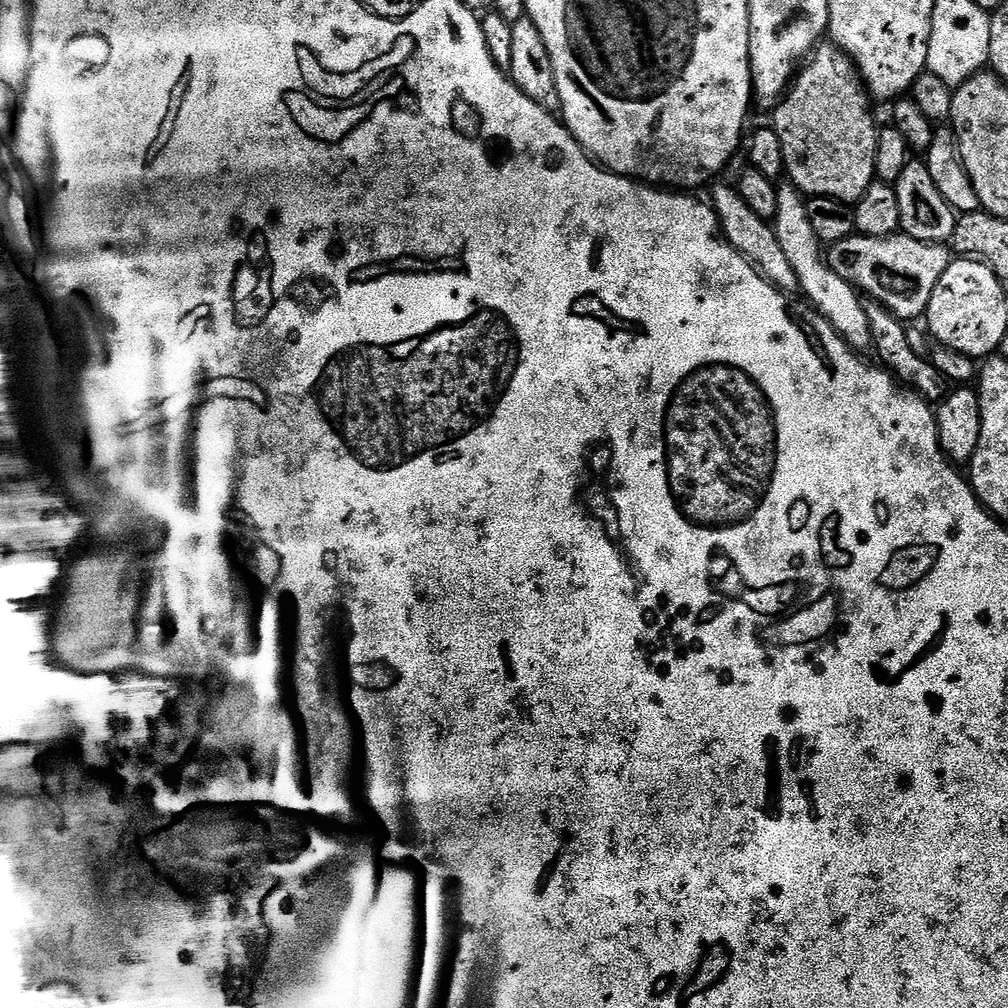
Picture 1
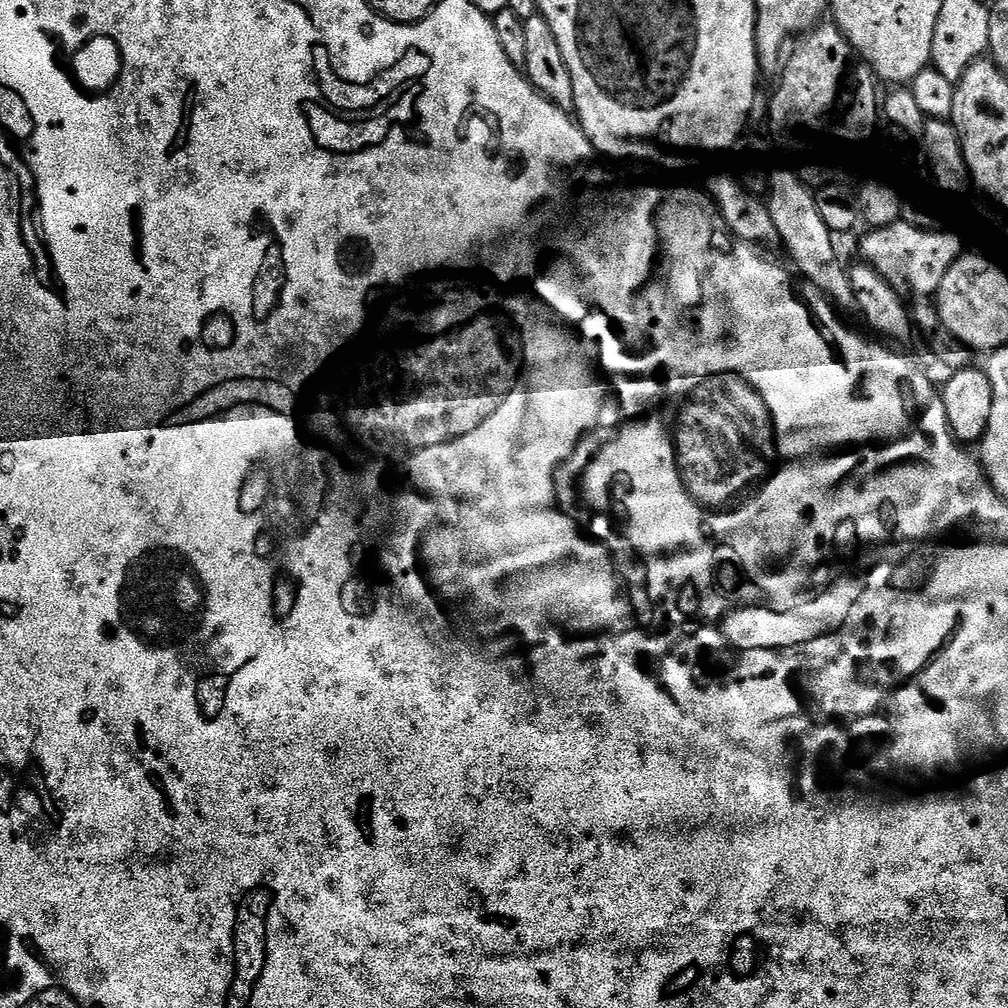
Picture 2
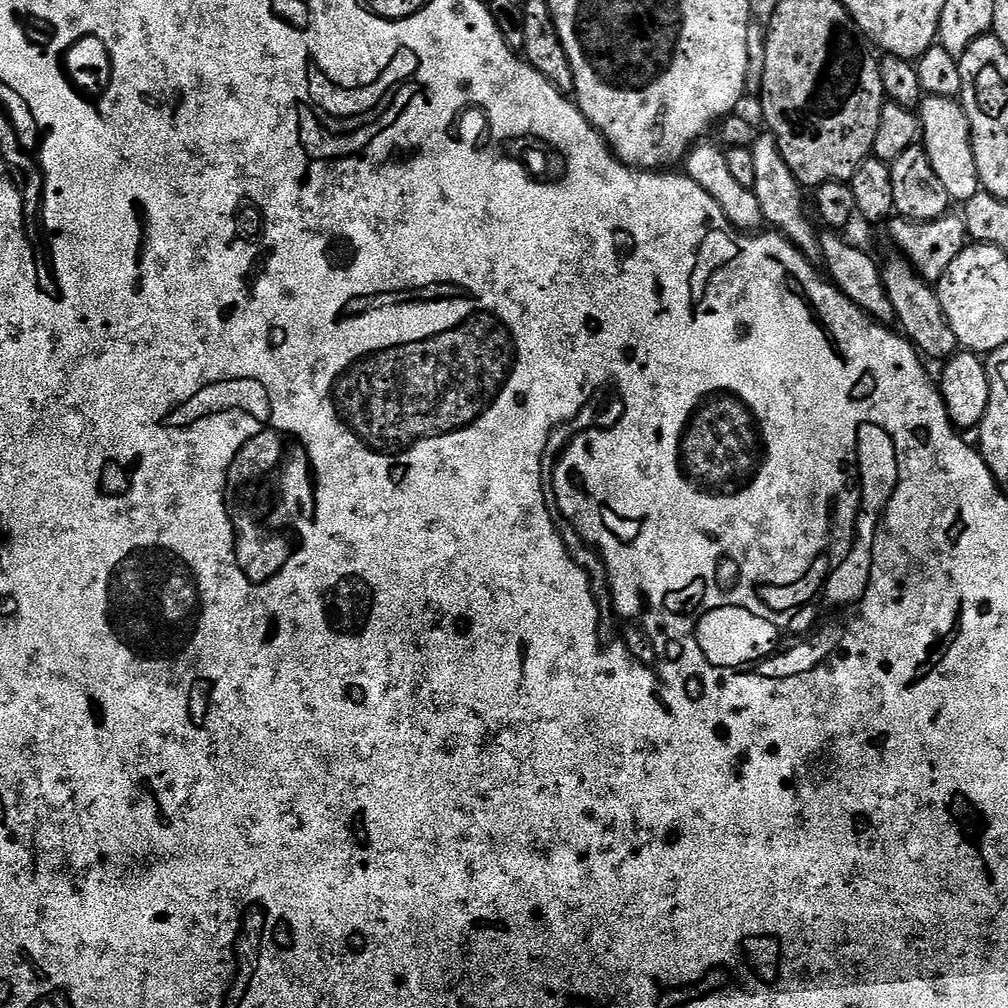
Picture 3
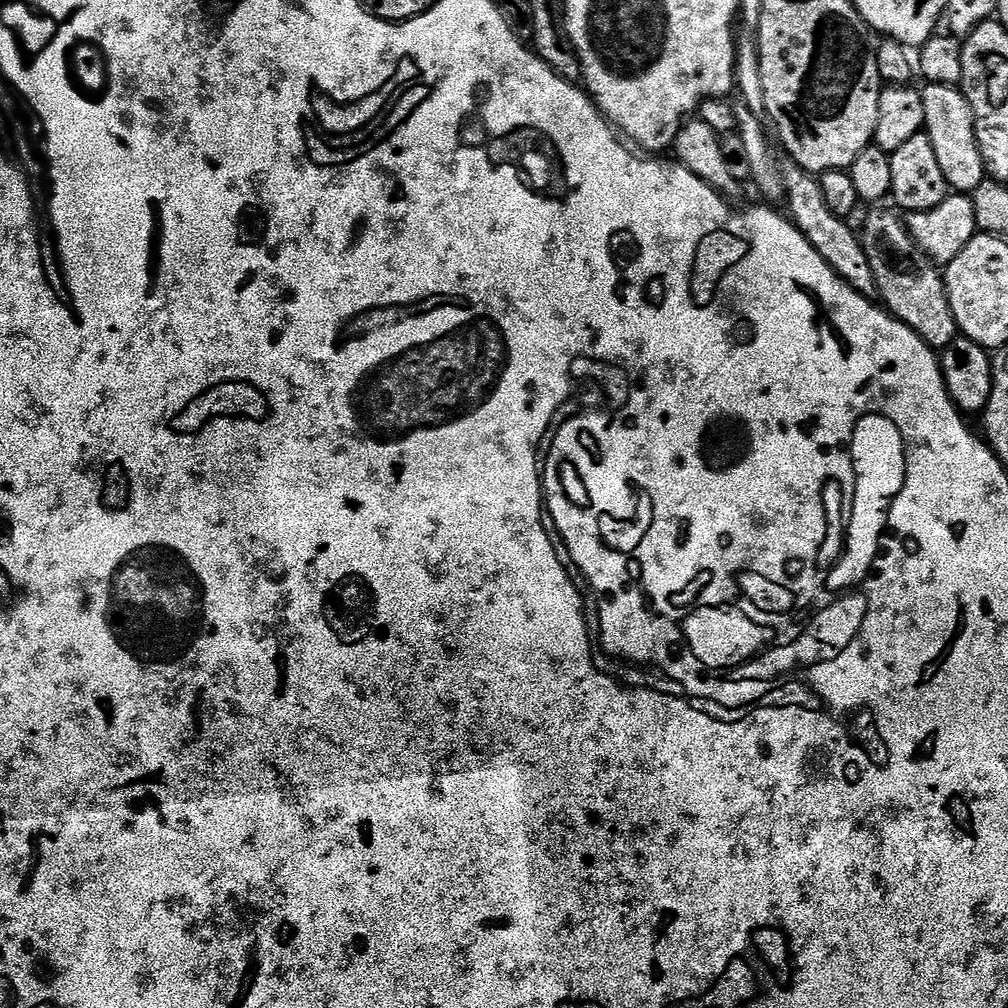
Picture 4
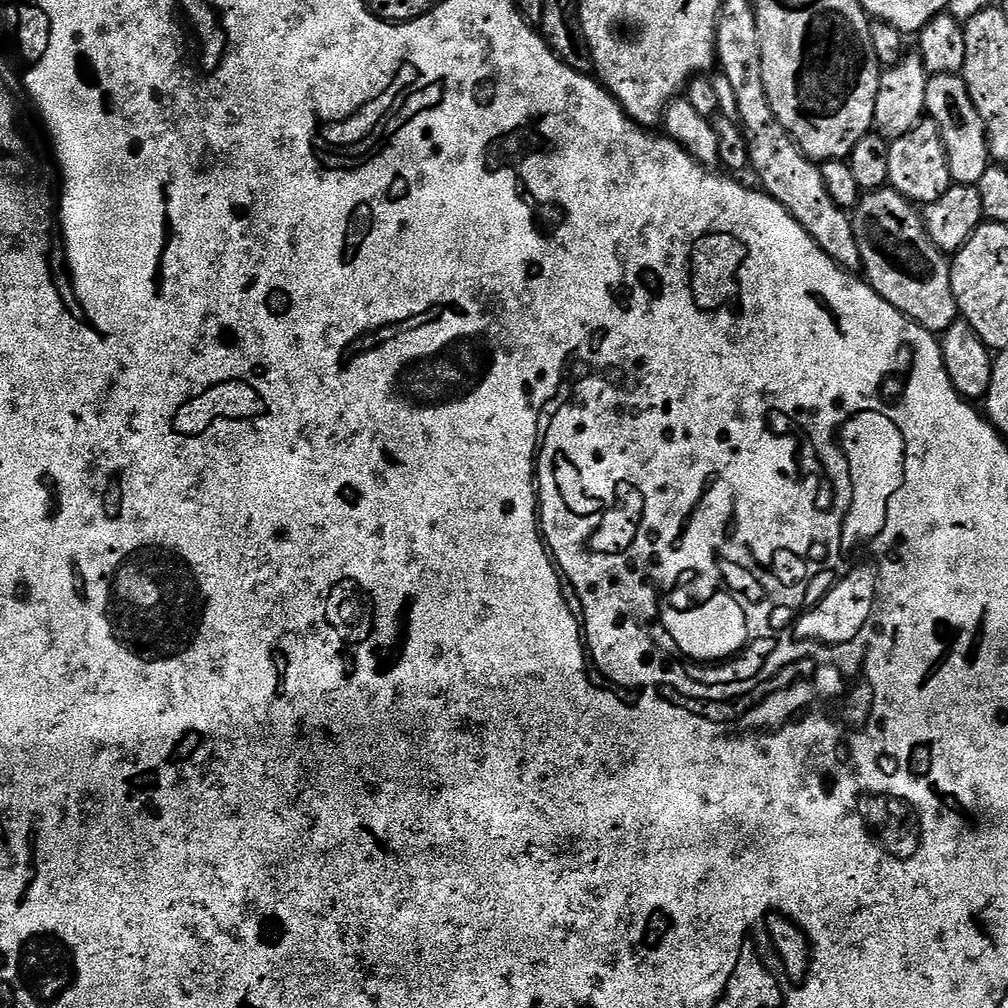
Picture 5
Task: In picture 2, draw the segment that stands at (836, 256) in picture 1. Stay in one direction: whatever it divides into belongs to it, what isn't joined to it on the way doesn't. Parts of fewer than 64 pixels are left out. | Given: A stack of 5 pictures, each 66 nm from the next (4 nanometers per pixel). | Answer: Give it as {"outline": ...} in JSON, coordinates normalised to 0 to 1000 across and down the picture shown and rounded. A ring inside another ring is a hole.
{"outline":[[[894,216],[883,224],[858,229],[853,238],[852,257],[866,266],[889,290],[902,290],[909,294],[905,296],[925,296],[935,284],[935,276],[938,276],[938,268],[942,268],[954,253],[953,235],[940,229],[920,230]]]}

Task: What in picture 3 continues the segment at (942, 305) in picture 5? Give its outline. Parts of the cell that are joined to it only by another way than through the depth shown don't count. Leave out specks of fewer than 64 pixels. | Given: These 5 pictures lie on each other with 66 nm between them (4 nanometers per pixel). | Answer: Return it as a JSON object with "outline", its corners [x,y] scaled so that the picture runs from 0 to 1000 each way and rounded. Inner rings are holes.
{"outline":[[[888,253],[879,255],[873,262],[873,275],[879,292],[883,292],[883,302],[887,304],[888,320],[905,344],[916,350],[922,358],[939,358],[941,353],[948,352],[950,342],[946,335],[946,327],[942,327],[942,319],[938,319],[935,312],[929,287],[909,269],[908,264],[897,253]]]}

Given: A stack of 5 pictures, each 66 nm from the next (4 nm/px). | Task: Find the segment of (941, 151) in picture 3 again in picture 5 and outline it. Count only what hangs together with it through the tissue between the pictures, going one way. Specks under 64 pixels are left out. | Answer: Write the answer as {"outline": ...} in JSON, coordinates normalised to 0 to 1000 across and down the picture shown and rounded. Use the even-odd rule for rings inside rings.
{"outline":[[[955,74],[922,75],[917,110],[920,118],[926,119],[935,133],[944,182],[967,185],[982,165],[980,134],[974,117],[962,97],[962,89],[958,85]]]}

